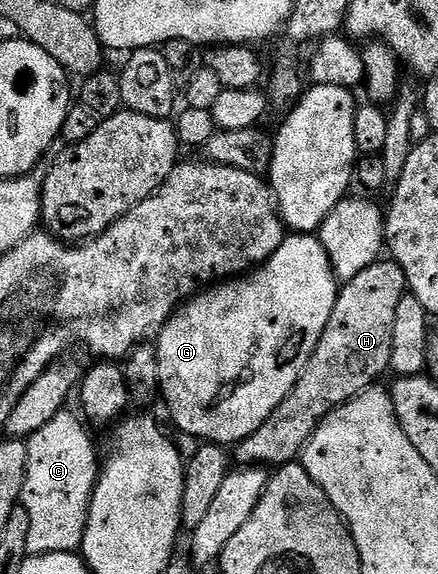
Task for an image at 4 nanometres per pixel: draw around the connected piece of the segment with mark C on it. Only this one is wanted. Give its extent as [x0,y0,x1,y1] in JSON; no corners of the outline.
[21,410,102,556]

